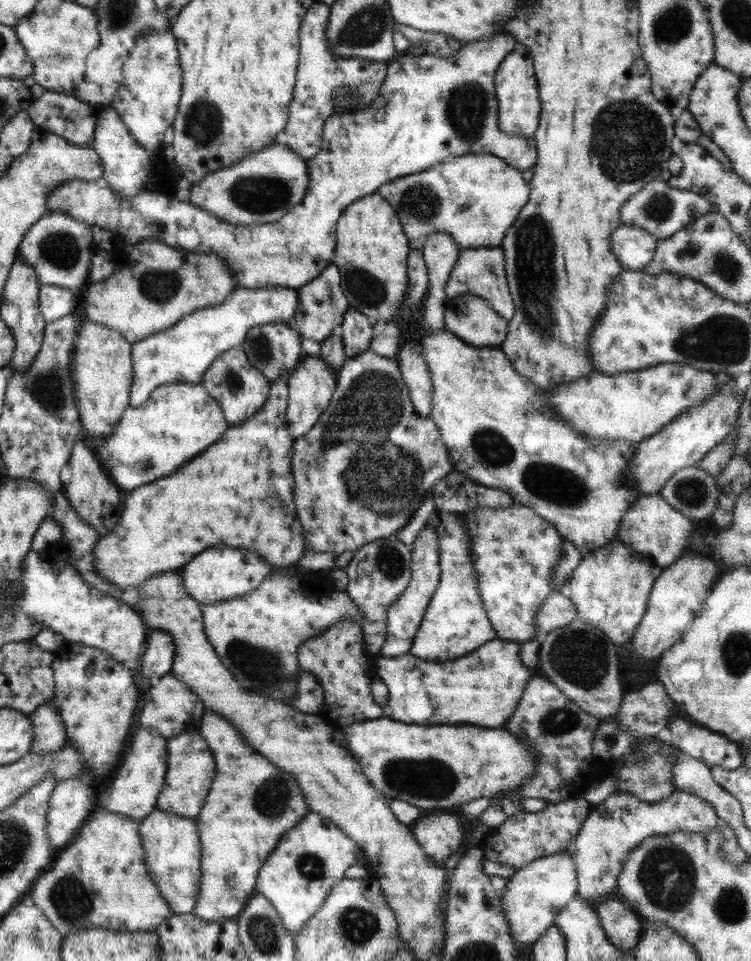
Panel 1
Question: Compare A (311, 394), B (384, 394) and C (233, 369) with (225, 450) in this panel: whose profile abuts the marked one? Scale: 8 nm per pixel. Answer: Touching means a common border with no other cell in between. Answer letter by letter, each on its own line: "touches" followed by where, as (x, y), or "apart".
A: touches (284, 409)
B: touches (291, 496)
C: touches (256, 411)

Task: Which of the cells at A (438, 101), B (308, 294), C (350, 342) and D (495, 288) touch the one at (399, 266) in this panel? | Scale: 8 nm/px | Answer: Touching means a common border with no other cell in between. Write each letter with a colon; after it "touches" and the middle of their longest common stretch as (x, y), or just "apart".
A: touches (338, 217)
B: touches (339, 284)
C: touches (360, 313)
D: apart

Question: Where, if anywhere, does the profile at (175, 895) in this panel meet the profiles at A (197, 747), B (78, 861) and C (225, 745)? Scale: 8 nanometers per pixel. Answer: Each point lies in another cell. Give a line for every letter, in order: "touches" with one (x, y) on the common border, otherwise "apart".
A: touches (174, 815)
B: touches (147, 873)
C: touches (199, 864)

